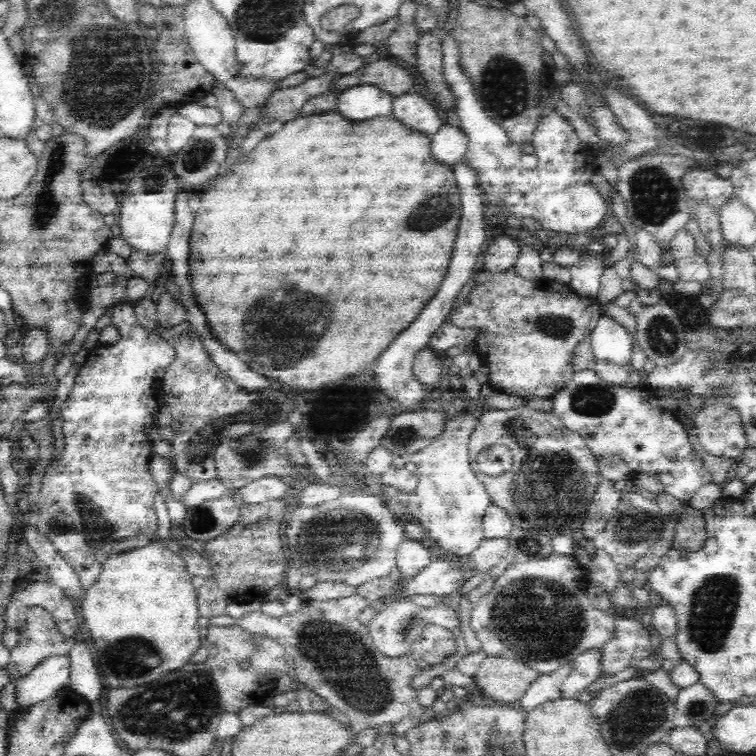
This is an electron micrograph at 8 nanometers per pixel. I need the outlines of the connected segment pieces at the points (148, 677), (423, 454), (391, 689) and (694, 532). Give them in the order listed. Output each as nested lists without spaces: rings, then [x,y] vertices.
[[[159,541],[150,542],[150,544],[142,546],[142,548],[133,548],[132,550],[112,555],[108,560],[104,561],[98,580],[86,590],[84,601],[80,604],[80,608],[82,613],[84,613],[84,621],[86,622],[84,631],[87,636],[90,636],[88,642],[92,650],[94,650],[96,666],[100,674],[106,677],[106,682],[108,682],[111,689],[134,688],[144,684],[144,682],[158,680],[158,678],[162,678],[164,674],[168,674],[172,670],[176,671],[180,668],[180,670],[184,671],[189,669],[188,660],[201,648],[203,639],[203,631],[201,631],[198,623],[197,588],[192,585],[192,577],[193,575],[188,572],[188,567],[186,567],[182,557],[176,555],[166,545],[160,544]]]
[[[470,412],[448,420],[444,432],[432,444],[407,458],[416,464],[418,477],[418,484],[410,493],[409,514],[426,530],[426,538],[434,540],[443,553],[452,554],[464,563],[485,539],[482,517],[491,503],[484,485],[475,475],[477,470],[473,470],[469,461],[468,439],[477,422]]]
[[[353,592],[352,596],[339,600],[303,602],[298,612],[286,614],[282,619],[270,618],[258,611],[248,612],[242,618],[230,618],[228,614],[216,616],[210,619],[210,624],[223,628],[237,627],[248,635],[276,640],[284,648],[295,667],[296,687],[292,691],[277,694],[271,700],[273,708],[288,707],[303,688],[308,688],[344,712],[357,734],[366,728],[384,728],[388,724],[393,726],[406,716],[418,725],[426,714],[426,707],[420,704],[416,690],[409,682],[409,675],[438,666],[442,660],[454,654],[454,636],[441,626],[427,625],[413,645],[410,656],[388,659],[373,644],[366,625],[358,621],[359,614],[367,605],[365,598]]]
[[[687,506],[675,516],[676,531],[673,548],[696,552],[704,546],[707,539],[703,512]]]

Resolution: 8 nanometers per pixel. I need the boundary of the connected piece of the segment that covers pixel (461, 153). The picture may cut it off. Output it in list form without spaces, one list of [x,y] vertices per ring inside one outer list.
[[[443,124],[431,138],[432,156],[442,164],[456,166],[465,158],[468,144],[469,139],[461,128]]]

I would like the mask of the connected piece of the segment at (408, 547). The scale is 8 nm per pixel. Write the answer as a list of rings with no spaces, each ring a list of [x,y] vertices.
[[[405,536],[404,540],[398,545],[396,566],[405,580],[422,572],[422,569],[428,566],[430,560],[428,548],[418,539]]]

